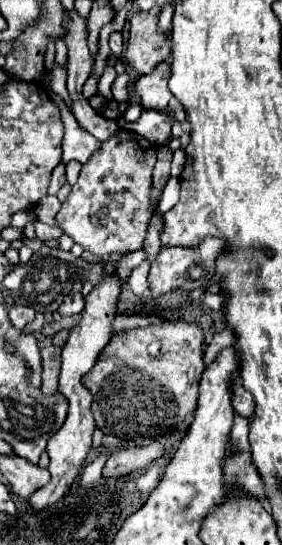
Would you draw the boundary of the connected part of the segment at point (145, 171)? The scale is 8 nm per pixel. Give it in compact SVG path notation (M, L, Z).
M121 130L119 136L111 136L111 140L103 142L101 150L83 166L77 184L57 214L59 228L95 256L141 250L153 214L147 192L151 190L155 158L157 146L149 140L127 130Z

